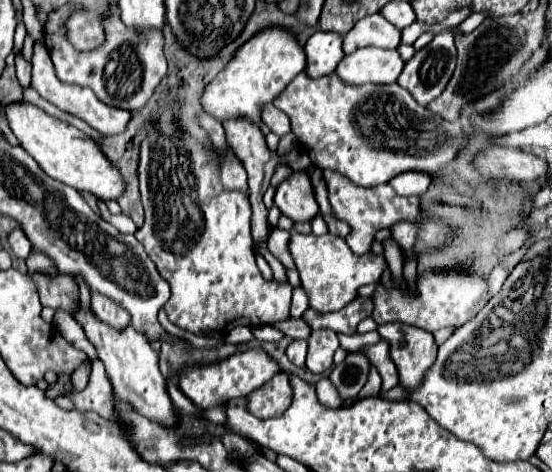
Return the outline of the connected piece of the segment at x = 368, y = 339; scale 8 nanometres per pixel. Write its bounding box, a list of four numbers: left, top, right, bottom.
[339,330,382,351]

